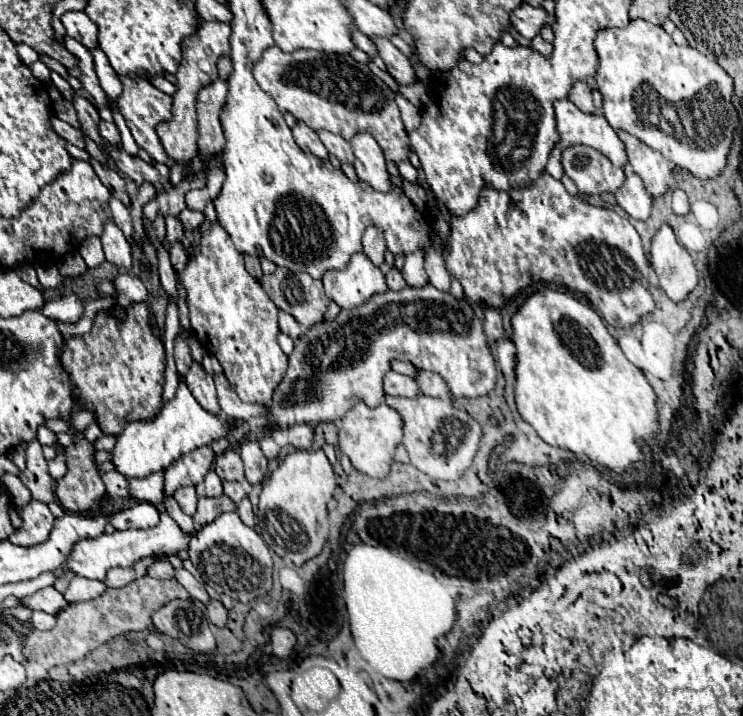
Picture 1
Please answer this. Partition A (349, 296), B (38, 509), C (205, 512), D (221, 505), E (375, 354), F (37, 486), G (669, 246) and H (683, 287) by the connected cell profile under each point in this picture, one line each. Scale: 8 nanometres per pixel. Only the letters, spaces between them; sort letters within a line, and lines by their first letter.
A
B
C D
E
F
G H

